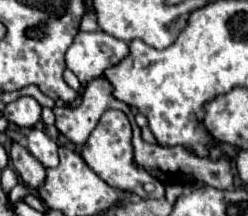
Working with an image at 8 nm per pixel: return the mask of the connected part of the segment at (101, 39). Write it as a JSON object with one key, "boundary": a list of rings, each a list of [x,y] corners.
{"boundary":[[[102,30],[94,32],[78,32],[72,46],[66,52],[66,66],[78,76],[82,82],[79,96],[74,102],[64,104],[62,100],[56,100],[58,107],[75,108],[81,104],[82,92],[86,82],[102,76],[102,72],[114,64],[118,64],[122,58],[128,56],[128,44],[106,34]]]}

